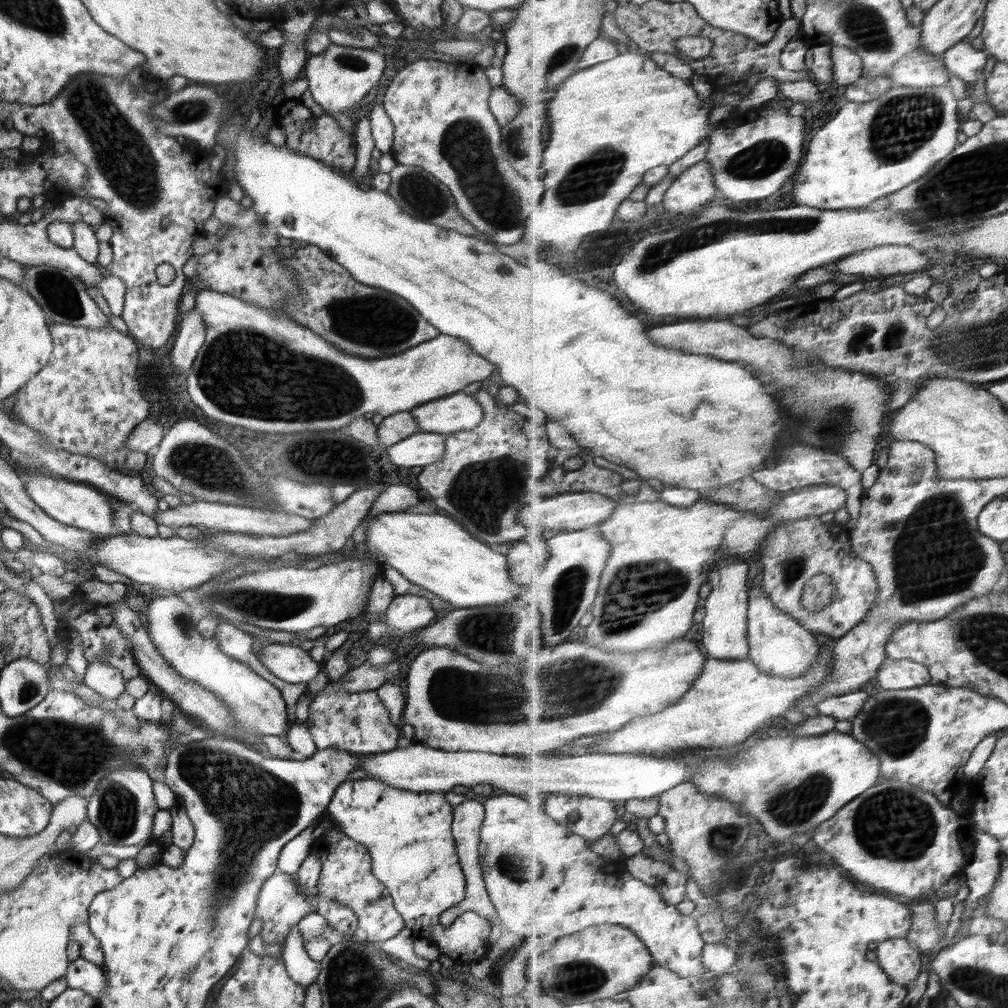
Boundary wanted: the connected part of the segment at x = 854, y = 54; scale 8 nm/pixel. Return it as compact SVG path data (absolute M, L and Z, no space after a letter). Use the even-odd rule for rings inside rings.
M834 46L832 51L834 59L833 85L849 86L858 82L865 72L865 59L858 51L850 47Z

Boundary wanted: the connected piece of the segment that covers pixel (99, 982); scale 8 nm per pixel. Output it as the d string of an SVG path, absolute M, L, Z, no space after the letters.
M82 957L69 963L65 978L68 988L83 990L98 1000L102 998L106 986L109 985L102 966Z

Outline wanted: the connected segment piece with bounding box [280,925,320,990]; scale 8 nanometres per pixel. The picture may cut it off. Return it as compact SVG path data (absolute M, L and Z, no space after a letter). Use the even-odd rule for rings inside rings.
M297 925L291 926L282 948L281 958L289 978L305 990L309 988L320 974L320 963L312 960L303 945Z

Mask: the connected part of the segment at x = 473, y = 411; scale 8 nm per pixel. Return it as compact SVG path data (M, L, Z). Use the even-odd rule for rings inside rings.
M466 392L426 402L409 411L419 430L446 436L460 430L474 430L484 418L476 399L466 396Z

